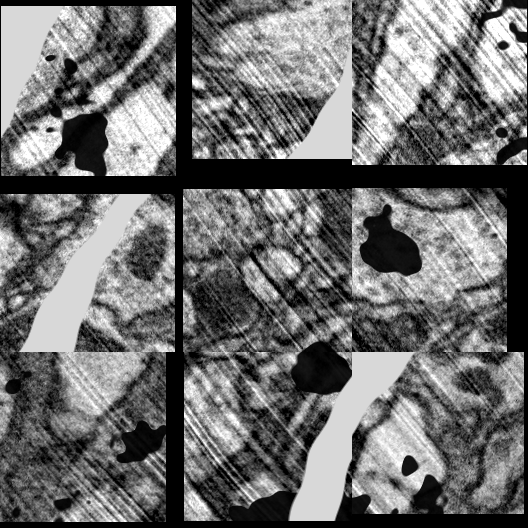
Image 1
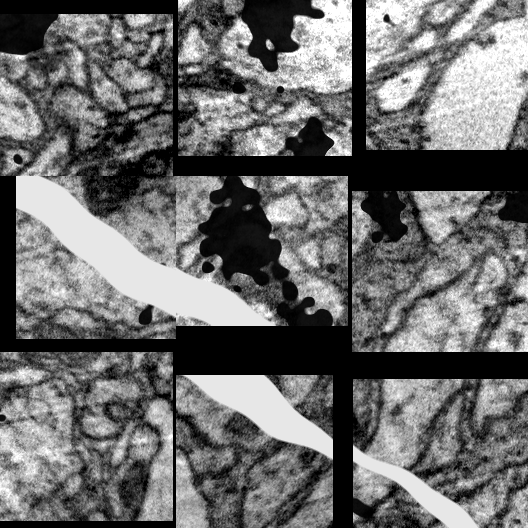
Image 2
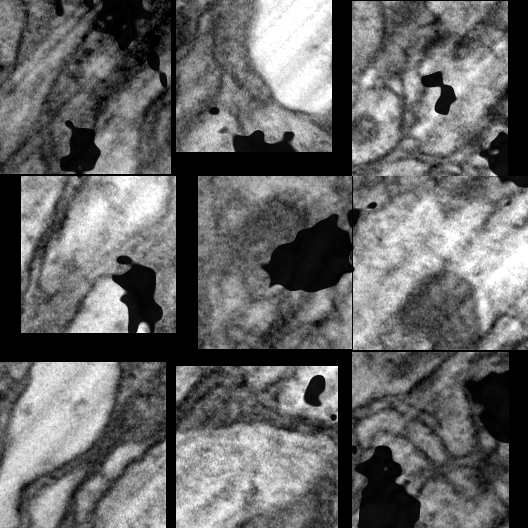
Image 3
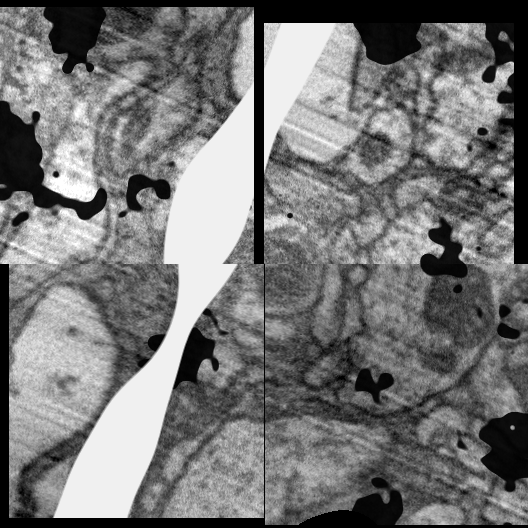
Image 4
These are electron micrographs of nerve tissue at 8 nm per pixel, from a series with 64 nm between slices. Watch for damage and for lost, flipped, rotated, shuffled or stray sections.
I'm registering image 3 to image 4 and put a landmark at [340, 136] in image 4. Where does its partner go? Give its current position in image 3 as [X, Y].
[327, 88]

